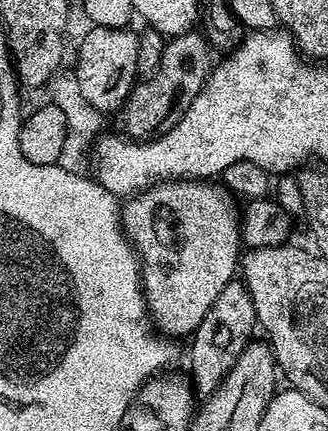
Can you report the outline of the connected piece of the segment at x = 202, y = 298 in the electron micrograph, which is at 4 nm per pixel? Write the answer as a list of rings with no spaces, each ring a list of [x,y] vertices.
[[[212,179],[153,183],[123,202],[120,224],[142,266],[146,312],[163,336],[177,339],[195,333],[222,287],[237,276],[242,240],[236,204],[237,198]]]

